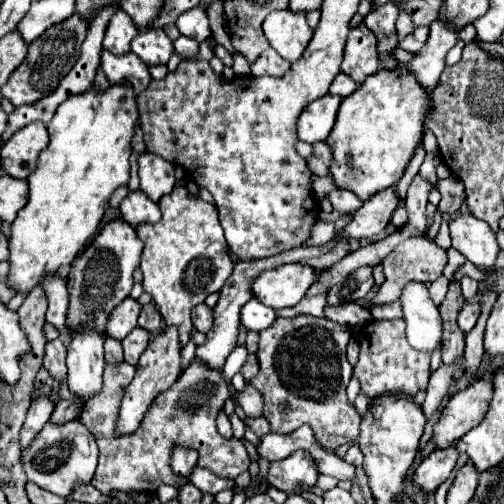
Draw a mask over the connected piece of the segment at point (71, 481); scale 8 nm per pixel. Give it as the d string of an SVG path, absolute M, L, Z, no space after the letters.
M70 420L62 426L46 424L40 434L36 434L32 446L28 450L22 450L22 466L30 482L36 482L38 486L58 494L58 496L70 496L72 486L84 480L92 480L94 470L98 462L98 446L94 436L80 420Z

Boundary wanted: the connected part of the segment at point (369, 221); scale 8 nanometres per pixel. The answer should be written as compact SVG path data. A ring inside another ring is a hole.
M394 186L374 194L364 202L360 210L354 212L350 224L344 228L344 238L362 240L380 234L388 226L396 206L398 206L398 196Z

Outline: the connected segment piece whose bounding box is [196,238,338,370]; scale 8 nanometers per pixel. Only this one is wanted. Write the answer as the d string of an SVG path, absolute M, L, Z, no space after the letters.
M332 238L328 244L322 244L322 246L296 246L292 250L286 250L286 252L280 252L276 256L270 256L270 258L264 258L264 260L252 260L252 262L236 262L234 266L234 272L230 274L230 278L226 280L226 284L222 286L220 290L220 300L218 304L214 306L214 326L212 330L206 334L206 342L202 346L196 348L196 358L200 358L204 364L208 364L210 368L222 368L228 354L236 348L238 344L238 330L240 330L240 310L242 306L252 298L252 282L264 272L264 270L272 270L276 266L282 266L282 264L290 264L290 262L306 262L310 258L318 258L318 256L324 256L326 252L330 252L334 246L336 246L336 238Z

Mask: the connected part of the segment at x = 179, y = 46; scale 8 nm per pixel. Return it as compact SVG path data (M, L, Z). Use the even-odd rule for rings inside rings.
M180 36L180 38L174 42L174 48L176 48L176 52L178 52L184 60L198 56L198 42L192 40L192 38L188 38L188 36Z

